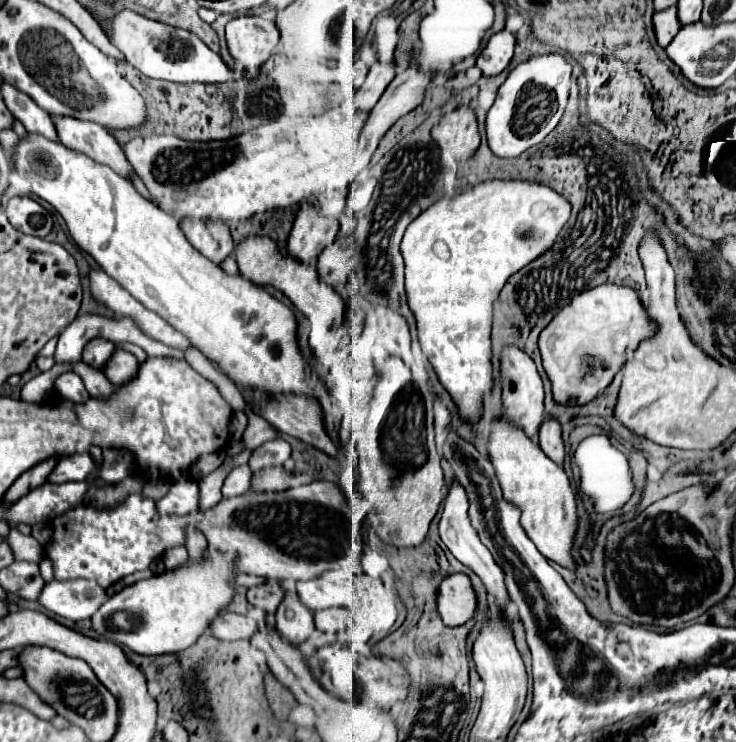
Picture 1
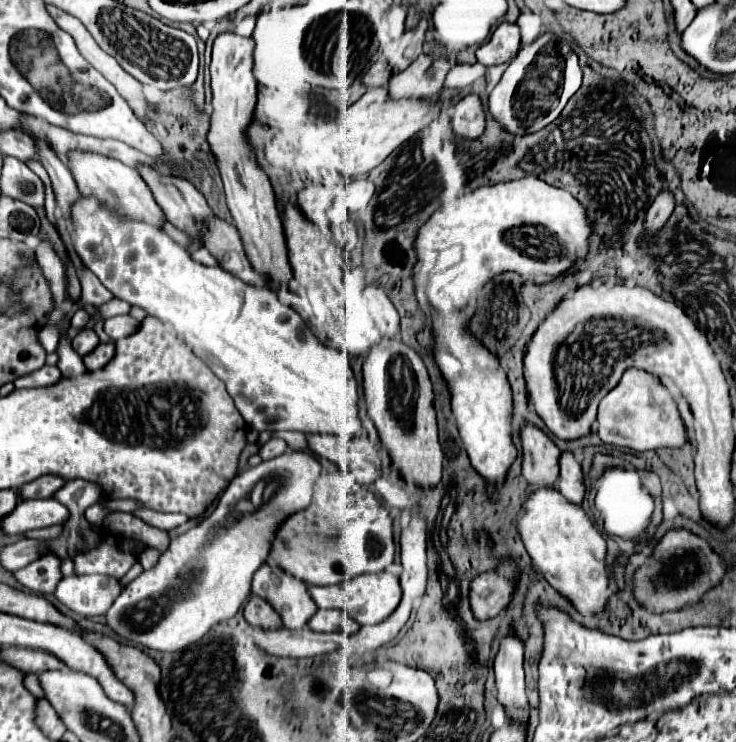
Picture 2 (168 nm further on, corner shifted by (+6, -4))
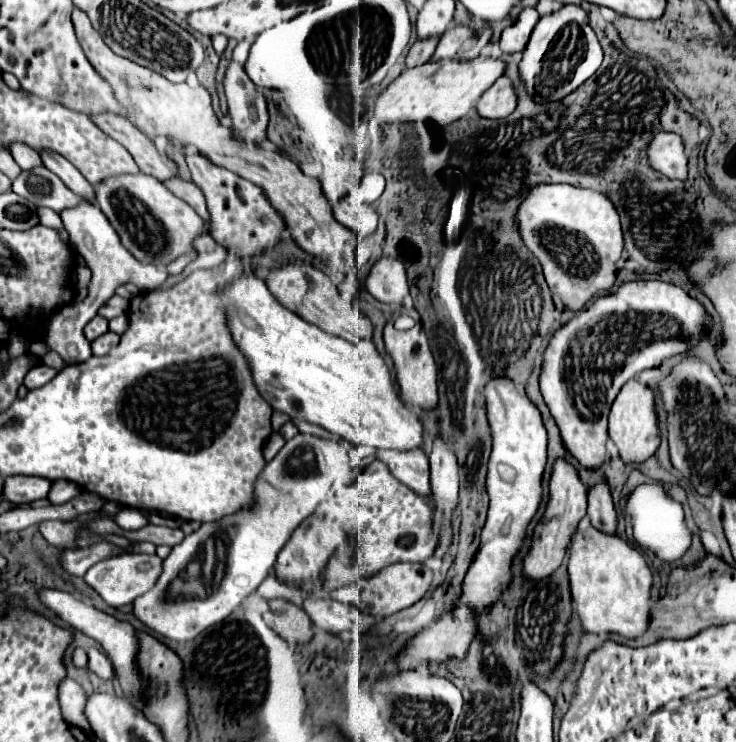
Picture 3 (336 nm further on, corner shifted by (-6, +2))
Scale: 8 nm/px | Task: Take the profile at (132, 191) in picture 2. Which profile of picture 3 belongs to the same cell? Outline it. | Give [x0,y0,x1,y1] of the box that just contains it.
[96,176,206,266]

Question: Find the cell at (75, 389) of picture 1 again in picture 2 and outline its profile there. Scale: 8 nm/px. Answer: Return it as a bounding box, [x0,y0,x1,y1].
[16,366,62,388]

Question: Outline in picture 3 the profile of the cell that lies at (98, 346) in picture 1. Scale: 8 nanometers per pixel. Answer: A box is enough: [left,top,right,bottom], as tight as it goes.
[84,316,108,342]

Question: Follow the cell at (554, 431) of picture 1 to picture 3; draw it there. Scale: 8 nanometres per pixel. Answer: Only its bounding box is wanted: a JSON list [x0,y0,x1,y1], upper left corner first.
[588,484,618,534]

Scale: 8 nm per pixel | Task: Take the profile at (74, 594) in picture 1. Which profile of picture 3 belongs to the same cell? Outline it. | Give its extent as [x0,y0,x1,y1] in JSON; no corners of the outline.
[84,554,162,608]

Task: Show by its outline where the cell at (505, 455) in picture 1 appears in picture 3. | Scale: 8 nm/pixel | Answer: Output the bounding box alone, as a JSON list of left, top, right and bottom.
[568,526,652,640]

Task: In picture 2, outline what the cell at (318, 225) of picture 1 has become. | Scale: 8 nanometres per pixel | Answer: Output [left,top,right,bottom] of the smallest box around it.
[296,186,334,230]

